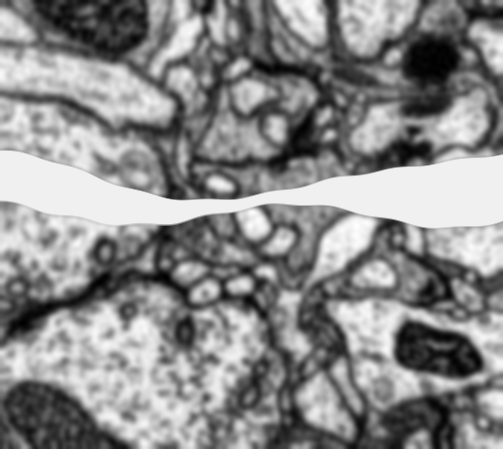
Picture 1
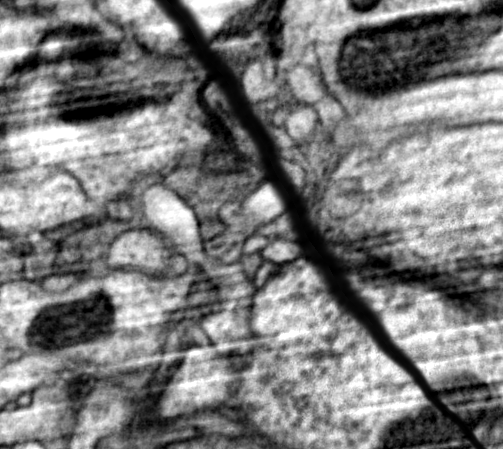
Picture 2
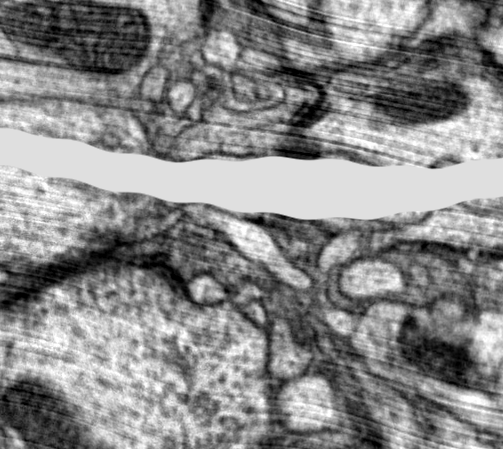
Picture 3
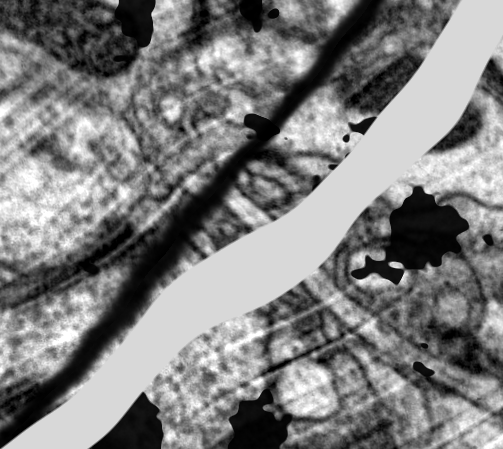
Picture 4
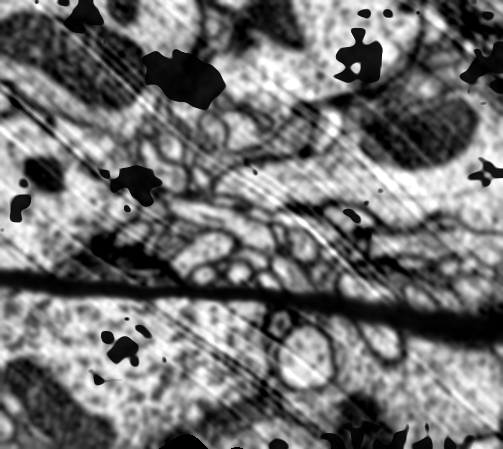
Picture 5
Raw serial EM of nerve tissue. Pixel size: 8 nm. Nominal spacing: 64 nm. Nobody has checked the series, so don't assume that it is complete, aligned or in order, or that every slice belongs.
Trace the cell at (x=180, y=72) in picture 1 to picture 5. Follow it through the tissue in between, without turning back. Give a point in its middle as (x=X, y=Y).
(x=171, y=147)

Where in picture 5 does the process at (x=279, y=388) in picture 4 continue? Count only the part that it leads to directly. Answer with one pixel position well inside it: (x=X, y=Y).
(x=305, y=358)

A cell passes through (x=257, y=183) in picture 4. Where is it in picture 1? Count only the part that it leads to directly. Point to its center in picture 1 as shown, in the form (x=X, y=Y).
(x=279, y=245)

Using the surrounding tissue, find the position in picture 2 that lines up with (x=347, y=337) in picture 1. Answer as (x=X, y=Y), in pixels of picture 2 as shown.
(x=166, y=316)

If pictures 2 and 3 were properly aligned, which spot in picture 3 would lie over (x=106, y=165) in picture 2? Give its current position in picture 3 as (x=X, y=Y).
(x=405, y=151)

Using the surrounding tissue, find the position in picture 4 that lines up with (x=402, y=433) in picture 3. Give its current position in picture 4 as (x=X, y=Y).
(x=415, y=421)

